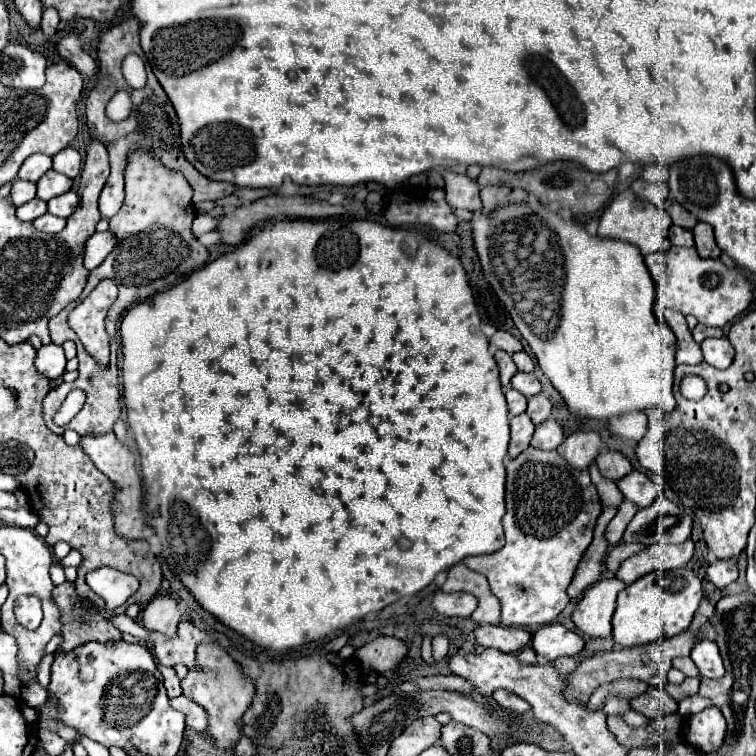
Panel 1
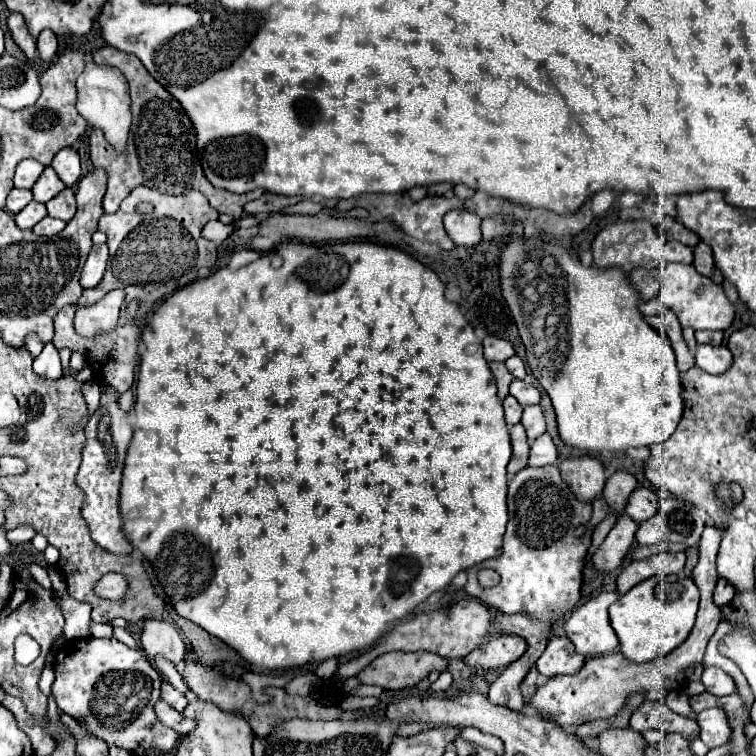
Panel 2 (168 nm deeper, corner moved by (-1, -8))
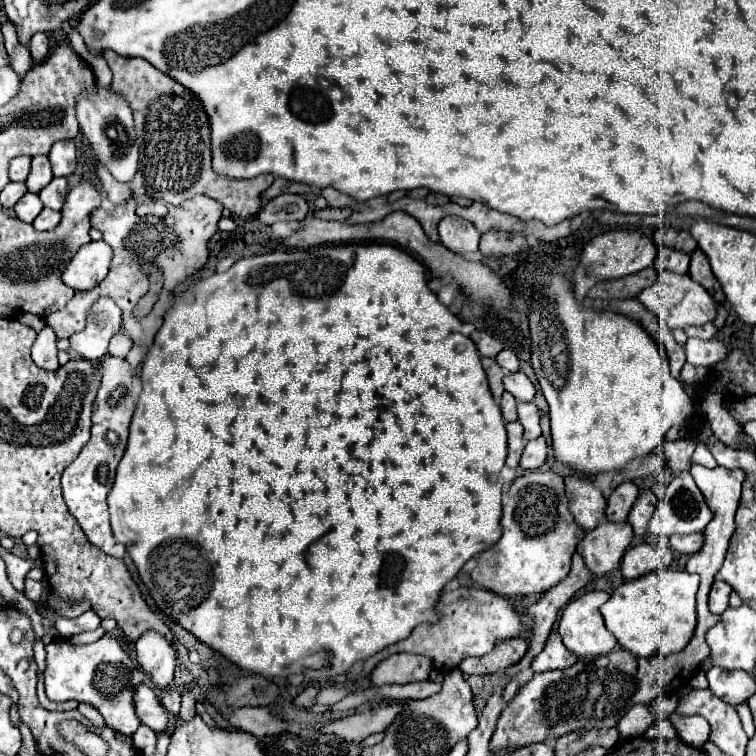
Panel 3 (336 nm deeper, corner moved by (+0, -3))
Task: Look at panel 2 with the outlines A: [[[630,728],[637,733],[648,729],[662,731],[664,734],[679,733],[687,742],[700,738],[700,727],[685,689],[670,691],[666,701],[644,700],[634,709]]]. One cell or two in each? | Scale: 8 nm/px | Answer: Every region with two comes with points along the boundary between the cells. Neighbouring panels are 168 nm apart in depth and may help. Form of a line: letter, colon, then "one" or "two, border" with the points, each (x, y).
A: two, border (664, 701), (675, 712), (695, 719)

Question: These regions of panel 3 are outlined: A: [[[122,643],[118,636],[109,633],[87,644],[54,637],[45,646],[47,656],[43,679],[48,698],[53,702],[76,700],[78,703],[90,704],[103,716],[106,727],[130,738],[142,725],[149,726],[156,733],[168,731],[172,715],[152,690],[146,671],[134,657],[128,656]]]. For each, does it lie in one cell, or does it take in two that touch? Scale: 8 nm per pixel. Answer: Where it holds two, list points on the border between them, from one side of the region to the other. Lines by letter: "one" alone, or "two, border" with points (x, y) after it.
A: two, border (147, 682), (143, 682), (133, 694), (136, 713), (143, 724)

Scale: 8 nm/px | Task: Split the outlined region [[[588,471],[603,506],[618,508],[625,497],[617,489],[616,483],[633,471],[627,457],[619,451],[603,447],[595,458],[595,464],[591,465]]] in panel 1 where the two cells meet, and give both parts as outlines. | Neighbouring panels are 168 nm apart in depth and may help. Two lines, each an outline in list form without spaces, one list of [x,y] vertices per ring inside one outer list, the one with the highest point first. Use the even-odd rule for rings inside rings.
[[[607,447],[601,448],[597,458],[595,458],[595,464],[604,477],[616,482],[633,471],[631,462],[623,453]]]
[[[596,464],[588,468],[592,483],[596,486],[603,506],[614,506],[618,508],[620,503],[625,500],[621,491],[617,489],[616,481],[611,481],[600,473]]]

